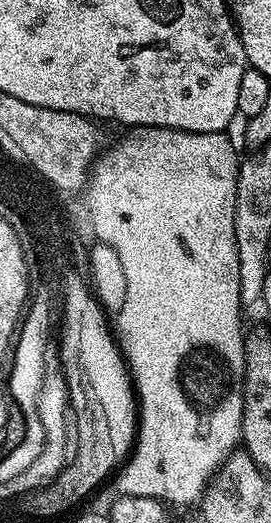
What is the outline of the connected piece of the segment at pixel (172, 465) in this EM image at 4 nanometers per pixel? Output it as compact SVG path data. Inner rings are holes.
M142 127L137 131L130 131L123 141L118 141L110 150L107 148L95 160L88 176L89 185L87 193L84 196L84 202L90 208L90 225L94 228L94 233L101 244L107 245L120 257L120 267L124 269L124 279L126 280L126 294L124 295L124 307L116 314L118 321L118 329L116 328L116 337L120 342L120 348L124 354L124 360L128 366L129 372L132 374L133 384L136 386L136 401L140 406L140 420L136 425L136 440L132 446L132 452L129 454L128 460L121 466L118 477L118 493L123 497L156 497L163 503L174 505L190 505L201 502L202 494L208 488L208 482L215 473L218 472L218 466L235 452L236 446L239 444L242 436L242 412L244 411L244 371L246 370L246 360L244 359L244 328L242 329L242 312L244 306L240 299L240 259L236 255L236 191L238 190L238 167L240 164L240 156L234 150L232 142L226 138L225 132L220 133L189 133L188 131L180 131L179 129L159 129L157 127Z

